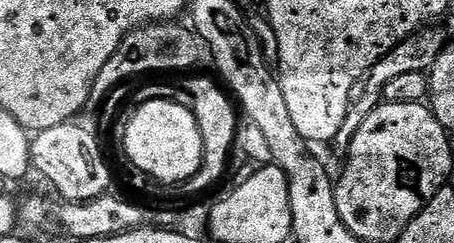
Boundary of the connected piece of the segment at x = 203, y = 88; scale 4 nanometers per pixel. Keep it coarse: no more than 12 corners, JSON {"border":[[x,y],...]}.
{"border":[[218,80],[183,85],[203,136],[203,166],[178,192],[198,198],[222,179],[241,117]]}

